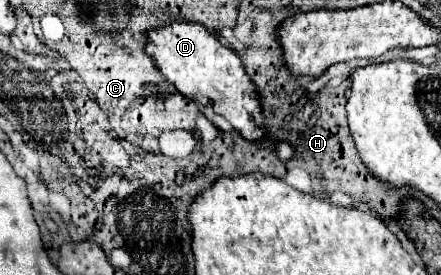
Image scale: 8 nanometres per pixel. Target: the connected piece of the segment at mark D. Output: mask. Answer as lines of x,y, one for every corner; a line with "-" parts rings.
171,20
167,26
155,26
145,32
145,52
155,68
173,84
181,94
195,98
203,106
211,106
217,114
227,118
235,130
247,140
259,140
263,130
259,98
253,82
243,70
239,56
221,46
221,42
203,26
191,20

